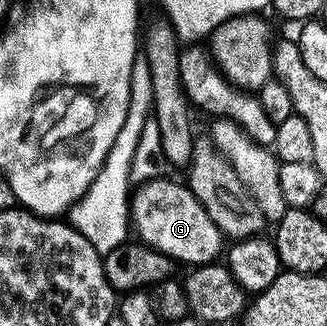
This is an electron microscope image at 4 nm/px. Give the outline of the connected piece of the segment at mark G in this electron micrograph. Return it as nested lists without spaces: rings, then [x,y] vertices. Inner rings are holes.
[[[170,180],[146,181],[133,190],[130,199],[133,232],[145,244],[173,257],[175,262],[187,261],[187,266],[190,267],[211,264],[217,258],[214,256],[223,252],[222,233],[216,223],[208,219],[208,211],[204,211],[204,207],[194,198],[190,188]]]

